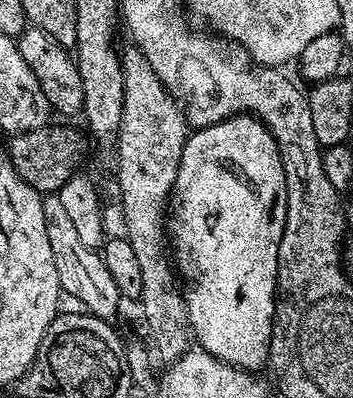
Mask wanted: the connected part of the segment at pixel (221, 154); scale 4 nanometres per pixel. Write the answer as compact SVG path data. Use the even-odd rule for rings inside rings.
M238 114L196 129L185 141L179 174L167 204L167 240L185 287L183 295L192 339L204 352L236 368L261 370L268 365L277 305L279 242L286 218L283 162L279 146L264 122L255 116Z

